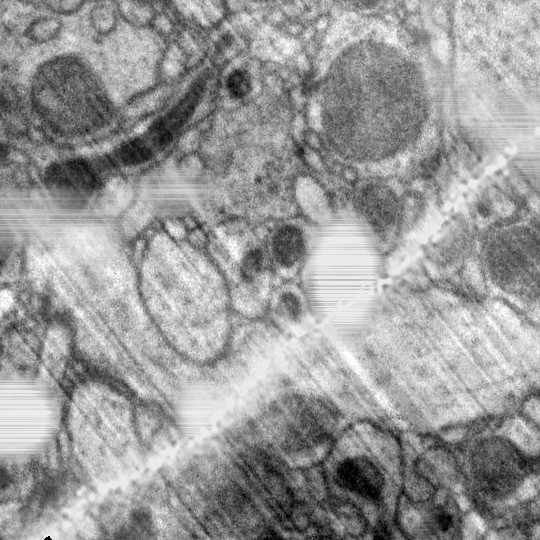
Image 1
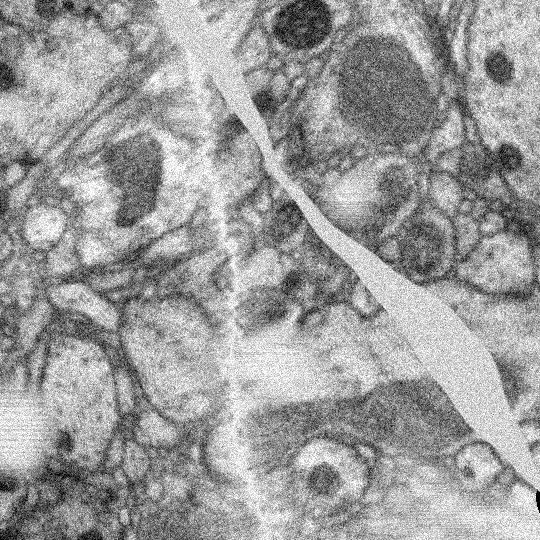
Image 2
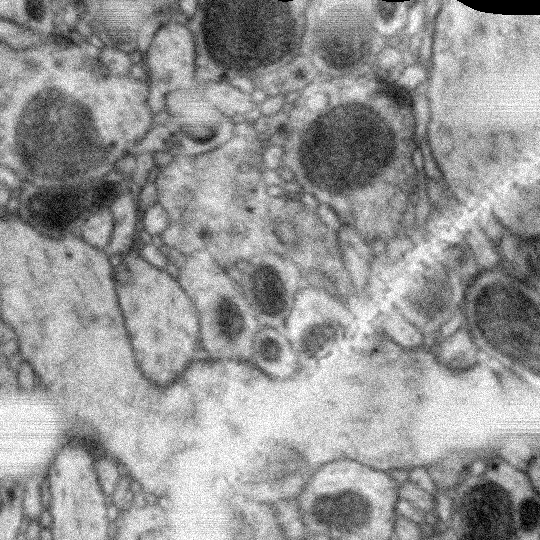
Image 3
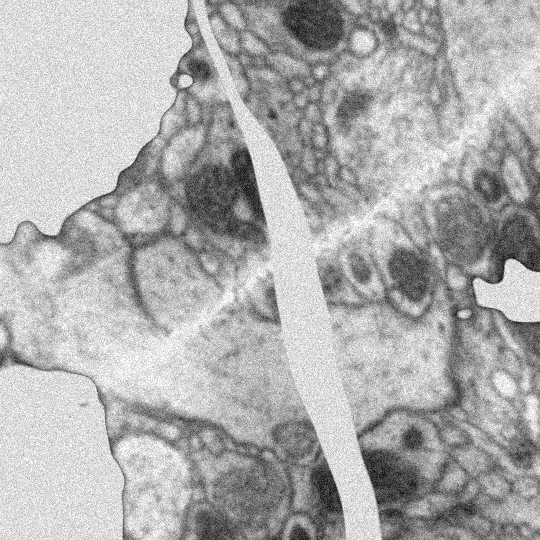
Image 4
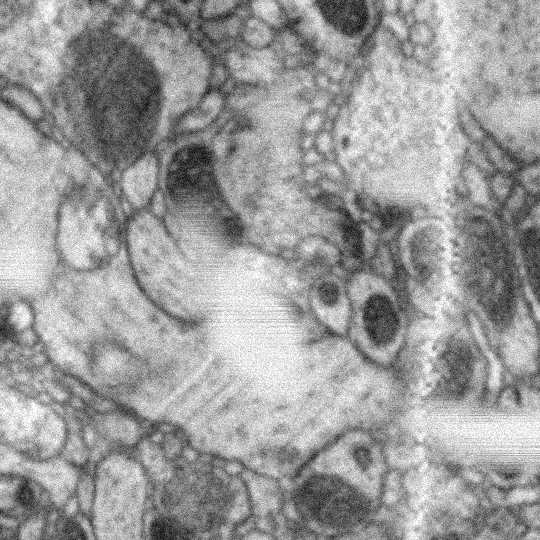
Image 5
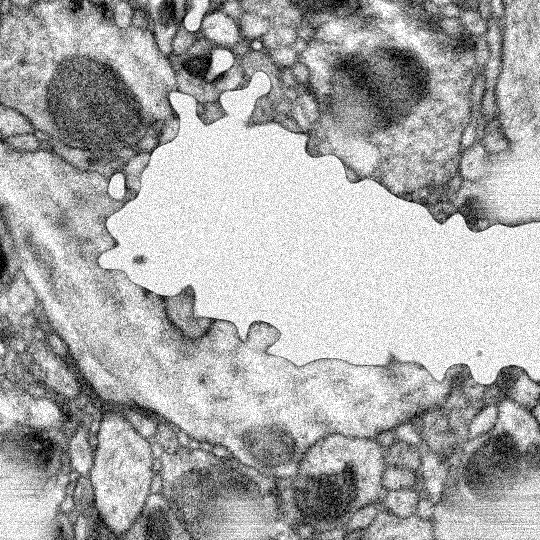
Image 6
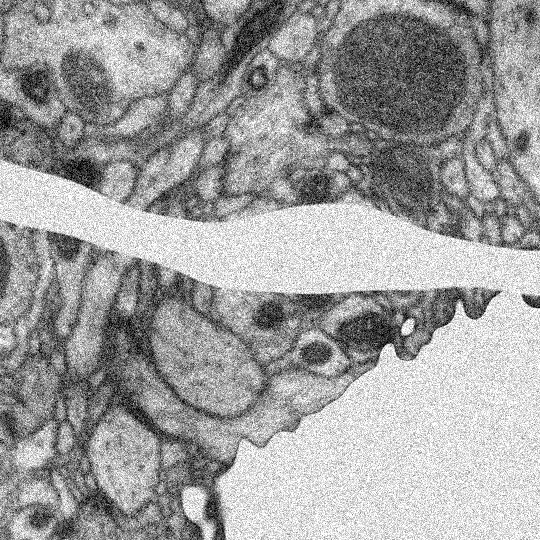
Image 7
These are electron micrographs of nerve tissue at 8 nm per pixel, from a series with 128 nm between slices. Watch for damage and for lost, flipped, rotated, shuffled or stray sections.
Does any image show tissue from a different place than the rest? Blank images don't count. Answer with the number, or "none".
none

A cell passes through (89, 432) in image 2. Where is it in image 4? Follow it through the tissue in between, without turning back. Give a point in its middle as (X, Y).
(152, 486)

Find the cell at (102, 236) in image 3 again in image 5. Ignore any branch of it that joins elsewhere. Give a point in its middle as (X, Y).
(138, 187)

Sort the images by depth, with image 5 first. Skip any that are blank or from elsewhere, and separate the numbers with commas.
5, 4, 6, 3, 1, 7, 2

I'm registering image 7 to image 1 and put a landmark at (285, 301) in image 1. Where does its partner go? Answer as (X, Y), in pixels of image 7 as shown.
(318, 345)

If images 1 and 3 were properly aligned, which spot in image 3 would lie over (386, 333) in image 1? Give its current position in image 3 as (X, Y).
(372, 384)

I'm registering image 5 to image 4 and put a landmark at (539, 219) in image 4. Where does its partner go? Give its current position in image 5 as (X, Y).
(506, 235)

